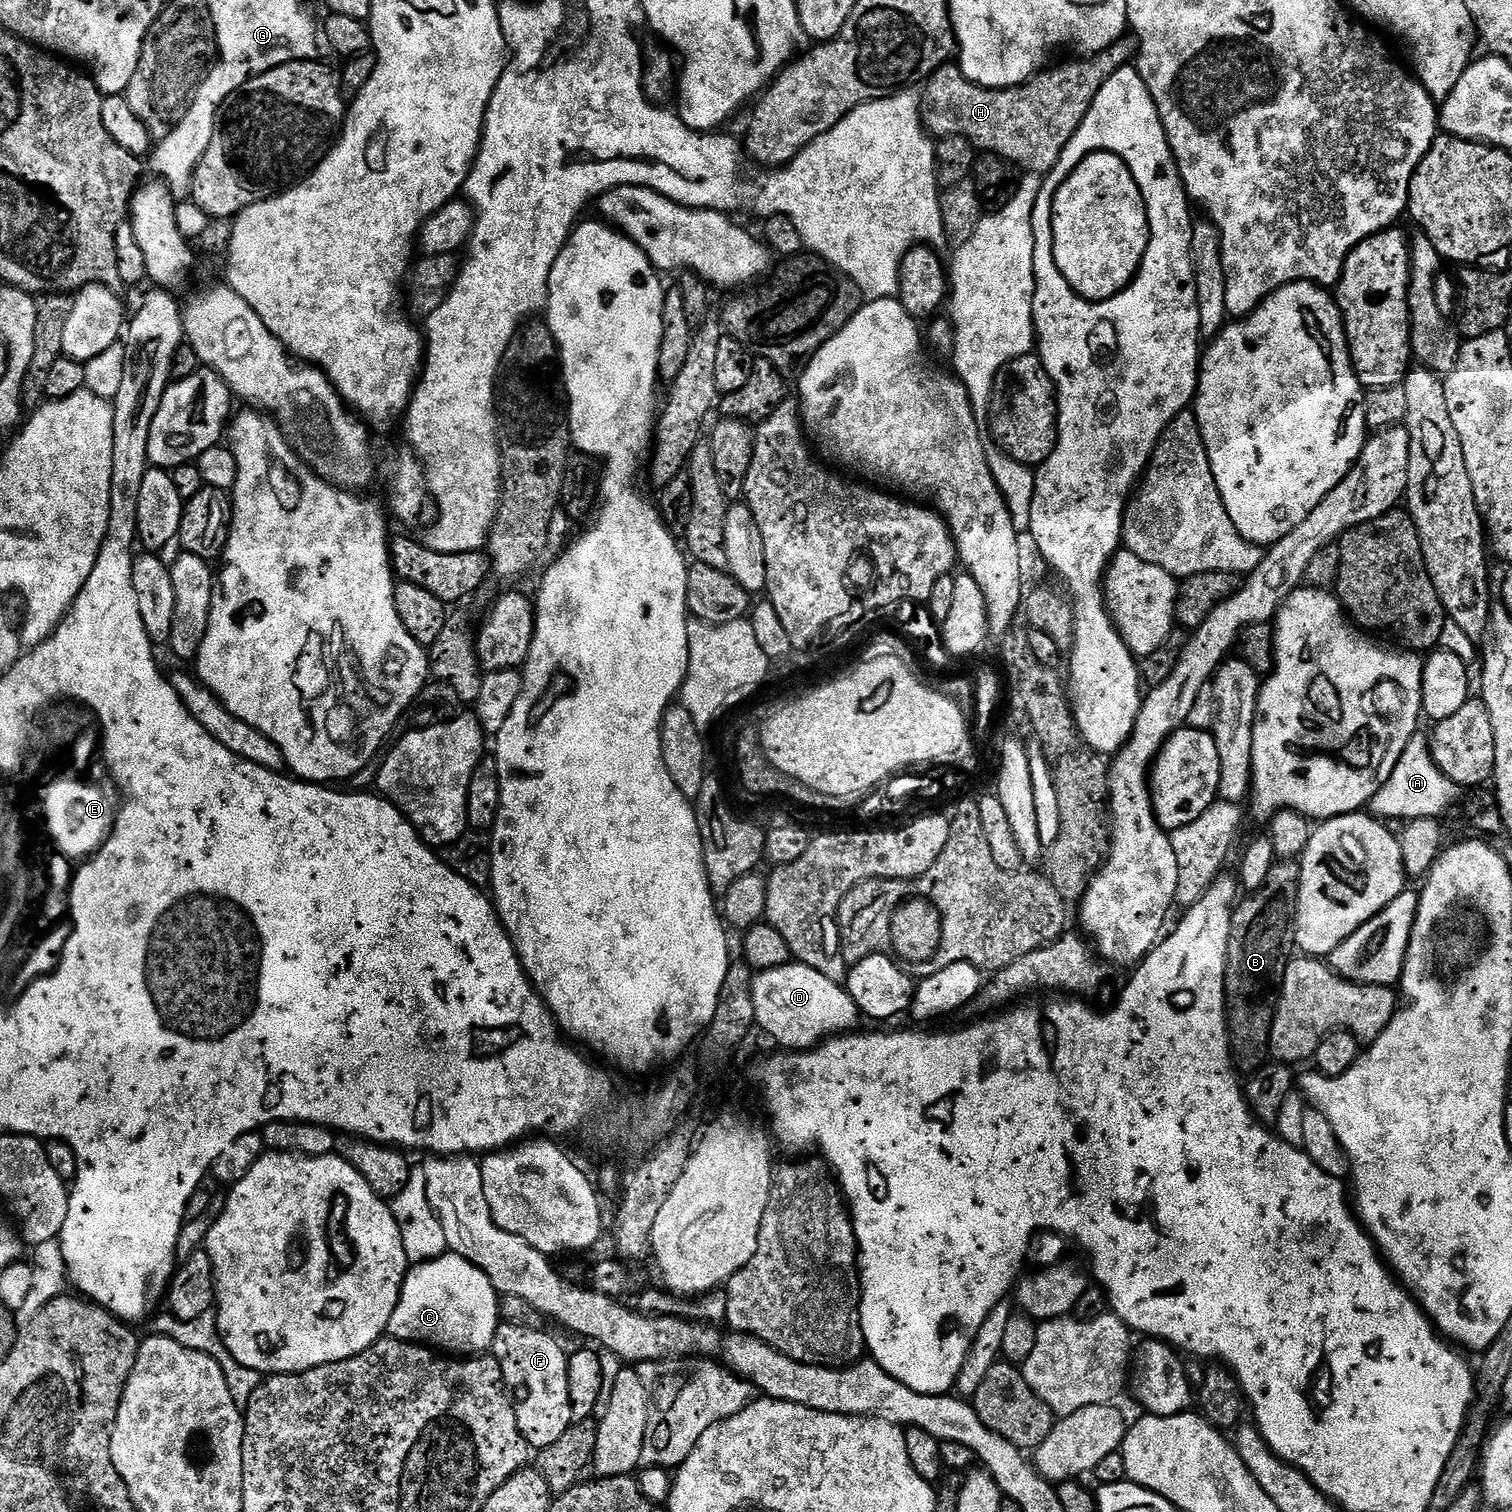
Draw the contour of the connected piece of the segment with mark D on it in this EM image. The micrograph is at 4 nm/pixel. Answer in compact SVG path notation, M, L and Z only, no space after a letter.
M799 962L756 972L752 993L756 1028L777 1040L784 1050L815 1048L831 1037L851 1033L857 1027L856 1019L862 1016L844 984L830 982L826 974L818 974L818 970Z

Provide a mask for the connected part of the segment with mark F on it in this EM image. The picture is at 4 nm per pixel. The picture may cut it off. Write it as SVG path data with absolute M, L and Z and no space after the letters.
M501 1323L492 1333L491 1355L502 1366L504 1386L516 1406L518 1430L529 1449L554 1446L573 1424L568 1381L569 1353L547 1331L526 1330L526 1326Z

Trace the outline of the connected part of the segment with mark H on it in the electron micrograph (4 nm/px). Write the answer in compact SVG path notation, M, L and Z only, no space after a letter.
M1125 38L1114 42L1106 50L1095 56L1075 58L1069 64L1057 63L1039 72L1027 84L1016 88L983 88L970 82L960 72L955 63L949 62L933 72L922 88L922 115L924 126L933 137L964 136L981 153L1000 156L1009 165L1021 164L1028 174L1045 174L1060 160L1060 155L1068 148L1068 143L1076 136L1079 128L1085 127L1084 119L1092 108L1097 94L1119 68L1131 65L1138 51L1135 39Z

